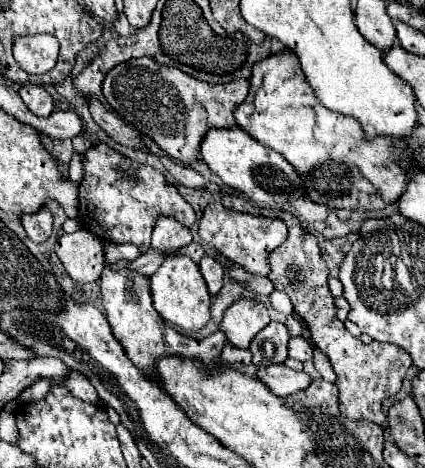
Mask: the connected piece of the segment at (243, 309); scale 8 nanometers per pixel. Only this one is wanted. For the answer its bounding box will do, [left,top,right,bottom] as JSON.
[220,297,270,349]

